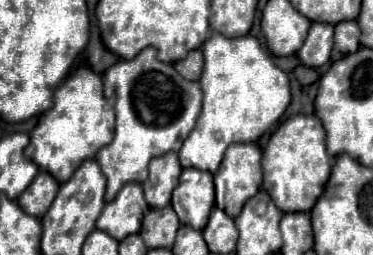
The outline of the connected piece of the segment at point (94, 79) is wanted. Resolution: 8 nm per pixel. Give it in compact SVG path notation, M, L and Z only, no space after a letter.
M78 68L54 92L54 106L44 112L30 132L30 146L26 156L36 166L52 174L60 184L66 182L84 160L90 160L98 150L112 142L114 136L114 108L106 106L102 92L102 78L90 68Z

